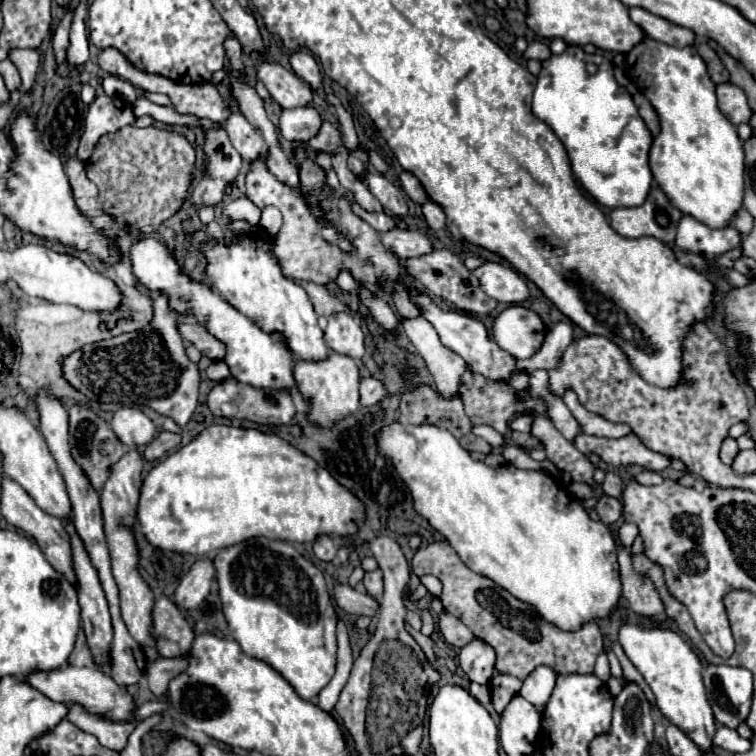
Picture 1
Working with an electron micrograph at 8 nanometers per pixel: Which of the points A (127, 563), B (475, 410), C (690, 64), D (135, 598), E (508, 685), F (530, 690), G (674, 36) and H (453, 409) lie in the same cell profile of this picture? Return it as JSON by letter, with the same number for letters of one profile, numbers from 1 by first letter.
{"A":1,"B":2,"C":3,"D":1,"E":4,"F":5,"G":6,"H":7}

